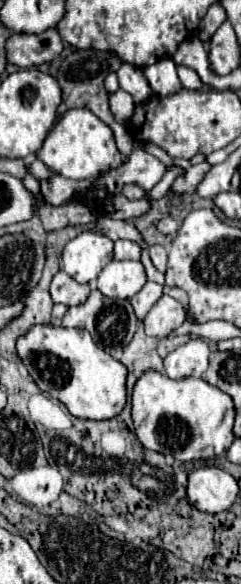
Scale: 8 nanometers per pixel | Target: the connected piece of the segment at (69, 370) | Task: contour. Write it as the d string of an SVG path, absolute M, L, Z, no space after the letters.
M32 326L28 334L18 338L16 350L38 388L58 398L72 416L82 420L110 420L126 406L126 366L98 348L86 330Z

